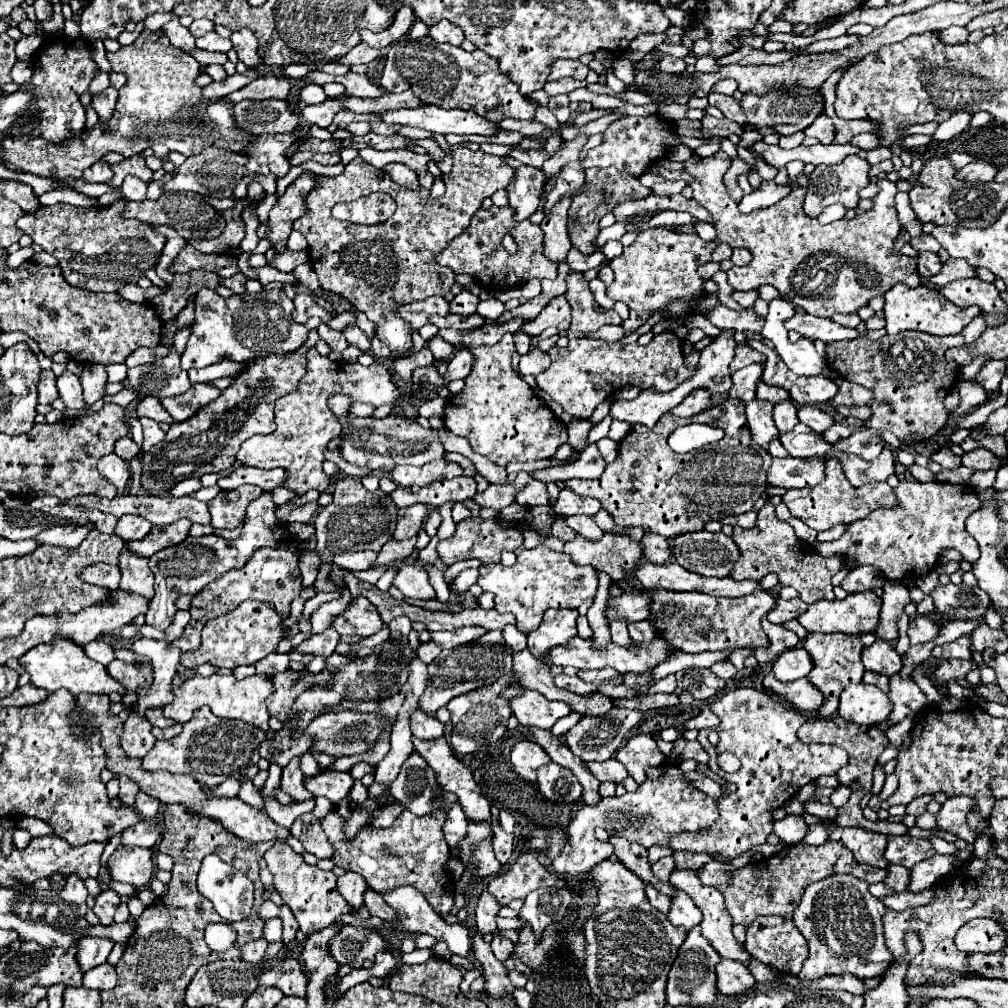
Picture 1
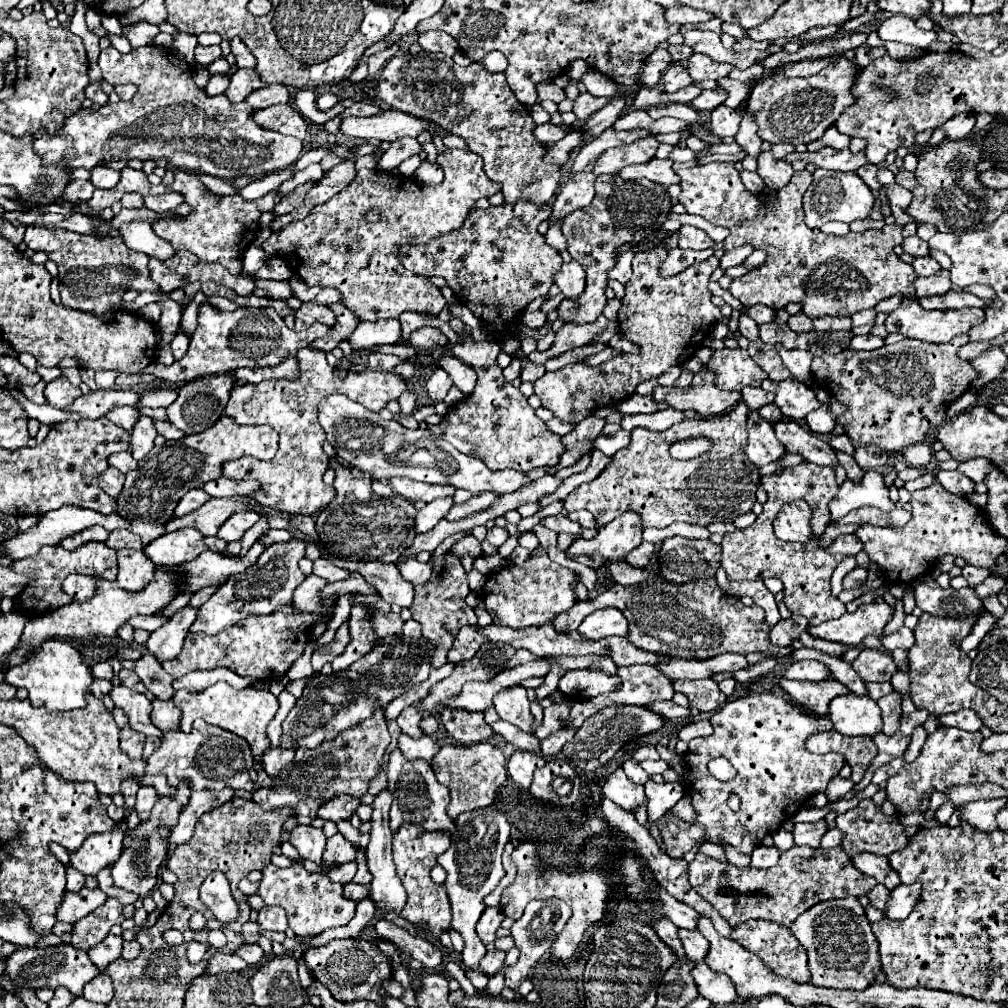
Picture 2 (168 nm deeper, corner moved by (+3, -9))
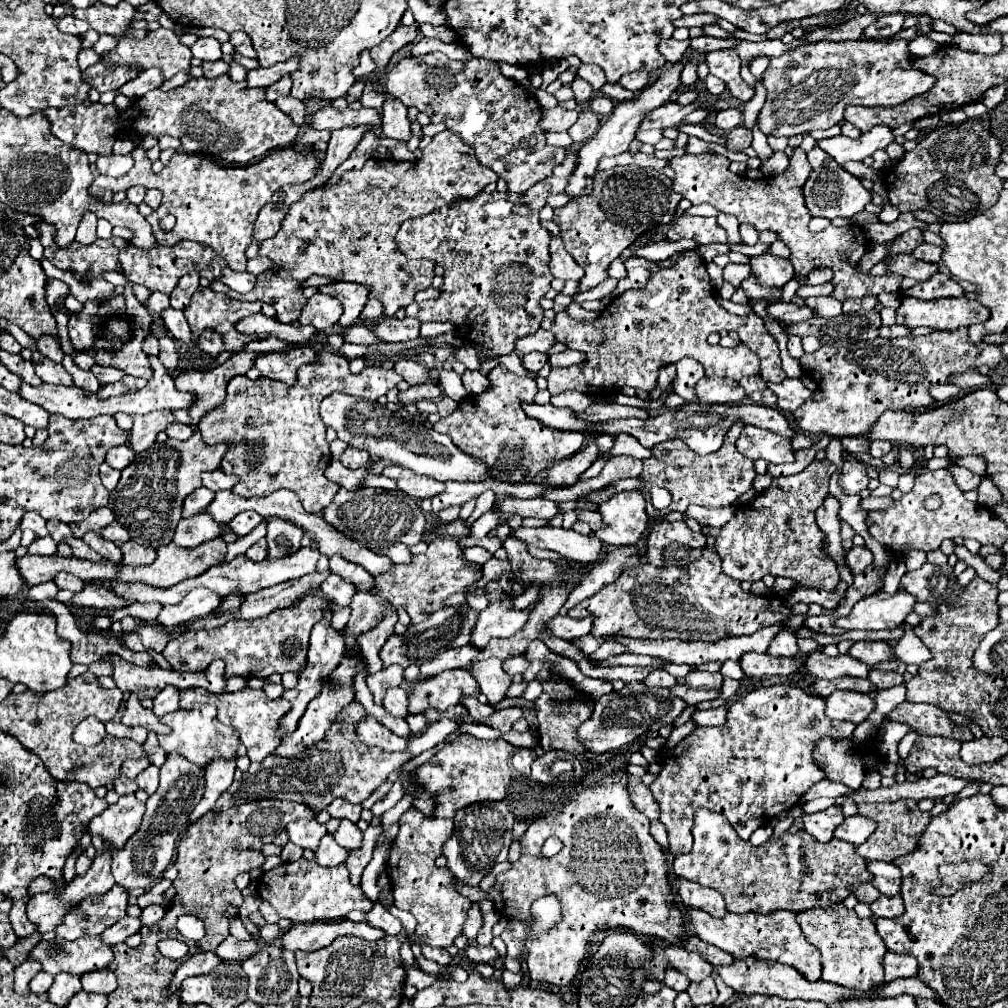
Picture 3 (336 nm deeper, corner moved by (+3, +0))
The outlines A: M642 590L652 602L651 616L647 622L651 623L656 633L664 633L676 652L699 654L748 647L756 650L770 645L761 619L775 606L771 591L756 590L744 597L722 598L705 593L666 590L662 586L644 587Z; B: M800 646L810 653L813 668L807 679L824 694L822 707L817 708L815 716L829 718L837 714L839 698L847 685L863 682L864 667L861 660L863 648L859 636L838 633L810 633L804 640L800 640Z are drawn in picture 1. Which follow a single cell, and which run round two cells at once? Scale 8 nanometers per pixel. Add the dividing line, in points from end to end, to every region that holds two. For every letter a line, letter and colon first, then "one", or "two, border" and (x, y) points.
A: one
B: one

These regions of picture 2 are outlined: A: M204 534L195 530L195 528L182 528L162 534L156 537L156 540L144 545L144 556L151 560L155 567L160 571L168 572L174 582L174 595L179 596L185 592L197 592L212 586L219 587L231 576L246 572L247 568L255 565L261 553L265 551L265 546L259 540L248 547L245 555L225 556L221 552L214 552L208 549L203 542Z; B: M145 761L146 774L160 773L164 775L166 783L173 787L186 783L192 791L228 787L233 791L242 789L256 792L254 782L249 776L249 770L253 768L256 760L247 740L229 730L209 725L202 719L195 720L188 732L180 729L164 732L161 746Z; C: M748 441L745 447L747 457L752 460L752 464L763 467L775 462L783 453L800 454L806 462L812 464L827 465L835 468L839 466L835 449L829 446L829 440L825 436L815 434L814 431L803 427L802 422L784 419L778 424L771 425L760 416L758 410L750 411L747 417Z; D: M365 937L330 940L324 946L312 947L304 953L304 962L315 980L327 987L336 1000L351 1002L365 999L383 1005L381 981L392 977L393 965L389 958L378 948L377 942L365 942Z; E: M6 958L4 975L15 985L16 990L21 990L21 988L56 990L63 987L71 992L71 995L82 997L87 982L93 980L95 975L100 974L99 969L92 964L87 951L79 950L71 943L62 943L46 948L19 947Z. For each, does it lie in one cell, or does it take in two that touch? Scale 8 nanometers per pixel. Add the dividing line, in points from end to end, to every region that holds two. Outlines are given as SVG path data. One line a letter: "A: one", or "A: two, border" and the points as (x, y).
A: two, border (207, 549), (201, 551), (194, 558), (174, 566), (162, 564), (158, 567)
B: one
C: two, border (773, 425), (774, 434), (786, 452)
D: one
E: one

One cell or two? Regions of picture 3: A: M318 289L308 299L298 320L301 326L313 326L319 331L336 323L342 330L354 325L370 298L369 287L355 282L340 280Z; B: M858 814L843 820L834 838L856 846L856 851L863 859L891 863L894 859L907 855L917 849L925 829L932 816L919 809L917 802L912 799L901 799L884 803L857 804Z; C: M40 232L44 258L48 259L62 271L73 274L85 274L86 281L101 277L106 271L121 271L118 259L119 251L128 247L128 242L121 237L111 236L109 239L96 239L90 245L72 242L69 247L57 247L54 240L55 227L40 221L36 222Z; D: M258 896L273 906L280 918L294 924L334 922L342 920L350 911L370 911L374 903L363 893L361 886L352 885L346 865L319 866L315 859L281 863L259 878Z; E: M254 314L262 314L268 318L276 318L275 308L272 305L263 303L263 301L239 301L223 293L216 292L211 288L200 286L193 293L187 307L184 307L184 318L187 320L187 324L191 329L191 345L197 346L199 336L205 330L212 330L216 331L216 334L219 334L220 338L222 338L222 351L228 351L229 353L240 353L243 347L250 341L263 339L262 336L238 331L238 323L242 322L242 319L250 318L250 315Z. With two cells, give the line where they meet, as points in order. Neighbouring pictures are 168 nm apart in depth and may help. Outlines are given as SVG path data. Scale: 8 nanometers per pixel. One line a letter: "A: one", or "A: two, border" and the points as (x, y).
A: two, border (319, 292), (331, 295), (341, 303), (343, 310), (338, 323)
B: two, border (858, 814), (872, 818), (877, 823), (877, 826), (861, 844), (856, 846)
C: one
D: one
E: one

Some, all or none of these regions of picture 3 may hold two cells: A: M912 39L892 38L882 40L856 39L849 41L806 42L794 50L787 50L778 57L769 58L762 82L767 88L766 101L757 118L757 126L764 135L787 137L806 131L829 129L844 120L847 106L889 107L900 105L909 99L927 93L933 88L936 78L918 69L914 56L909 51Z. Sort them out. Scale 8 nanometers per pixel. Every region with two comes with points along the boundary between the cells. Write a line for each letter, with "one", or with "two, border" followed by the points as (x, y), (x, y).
A: one

